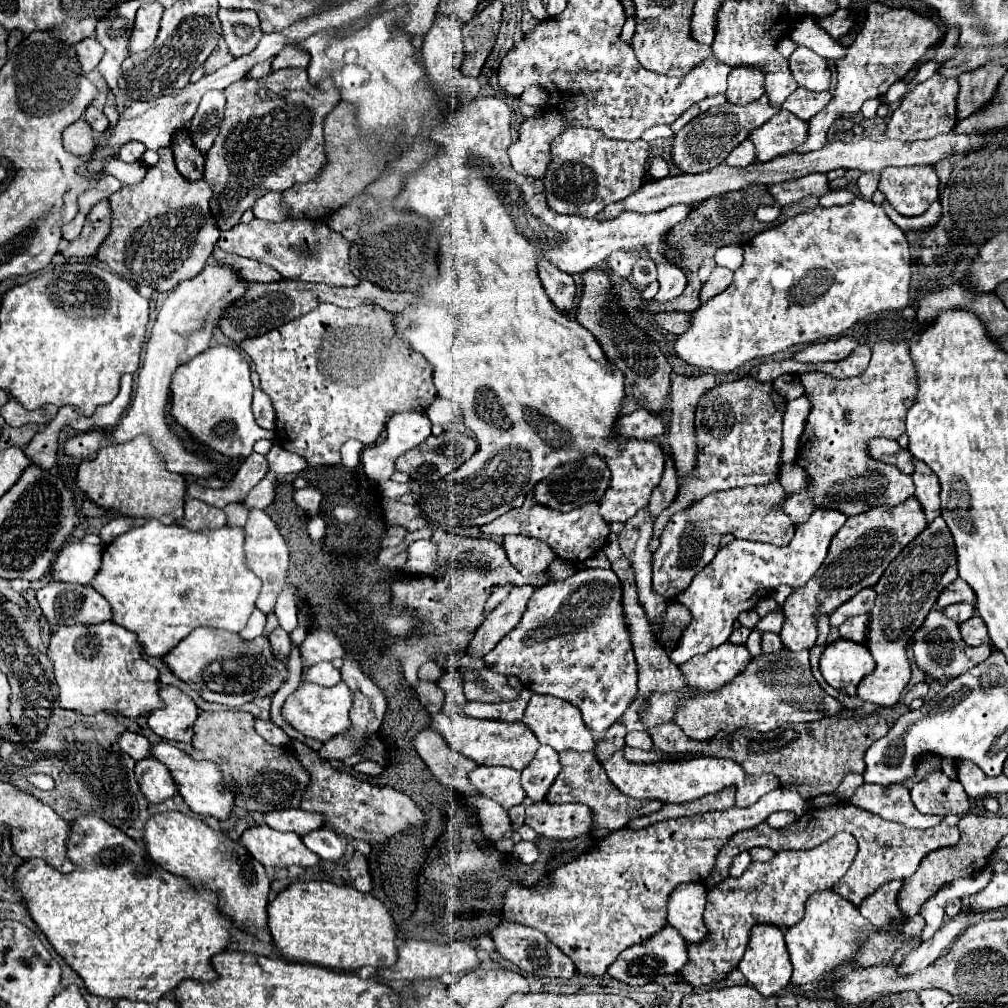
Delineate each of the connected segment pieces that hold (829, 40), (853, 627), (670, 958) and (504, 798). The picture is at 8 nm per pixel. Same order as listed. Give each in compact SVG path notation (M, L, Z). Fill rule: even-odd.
M805 17L793 27L791 39L797 45L807 47L807 49L811 49L817 55L827 57L827 59L837 59L837 57L845 55L845 47L841 47L841 43L835 41L833 37L825 35L825 31L813 21L813 17Z
M857 615L853 619L847 619L839 627L839 635L843 639L849 639L849 641L865 643L865 631L867 631L867 627L869 627L869 615Z
M665 925L661 931L657 931L657 935L651 935L649 939L645 939L645 943L625 949L617 957L617 961L607 969L607 973L613 979L619 979L629 985L645 985L659 975L677 975L685 963L687 963L685 939L681 939L681 935L677 935L677 931L673 931L673 927Z
M475 767L475 771L469 773L469 783L481 795L497 801L505 811L509 811L525 799L519 777L519 771L509 767Z

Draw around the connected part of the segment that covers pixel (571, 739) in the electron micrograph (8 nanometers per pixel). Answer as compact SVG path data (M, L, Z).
M533 693L533 697L527 703L523 723L533 731L533 735L537 737L539 743L551 745L555 751L563 751L563 749L593 751L593 747L595 747L593 733L589 731L589 727L585 727L583 719L581 719L581 711L577 711L577 707L573 707L571 703L565 703L563 699L557 699L553 695Z

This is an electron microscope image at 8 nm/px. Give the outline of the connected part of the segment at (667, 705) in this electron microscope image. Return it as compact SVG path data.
M653 693L651 695L651 705L649 709L641 715L641 723L649 729L659 727L663 723L671 723L675 713L679 709L677 697L675 695L663 695L663 693Z

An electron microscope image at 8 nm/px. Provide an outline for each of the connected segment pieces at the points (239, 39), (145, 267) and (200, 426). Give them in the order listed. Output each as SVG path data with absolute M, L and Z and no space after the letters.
M219 9L223 39L229 47L229 53L237 59L249 55L261 39L259 19L253 11L227 11Z
M161 149L159 163L149 167L139 185L123 187L109 197L111 233L97 249L95 257L137 285L149 285L157 291L171 291L181 281L199 275L215 249L219 229L215 227L209 211L209 199L211 187L203 179L183 179L175 167L173 151Z
M215 345L215 347L207 349L205 353L197 355L195 359L191 359L183 367L179 367L171 381L171 415L173 415L173 419L183 429L187 429L193 439L197 439L199 443L203 443L209 449L223 453L227 457L239 457L239 455L249 457L253 453L255 441L275 439L275 431L263 429L255 423L251 408L252 399L253 385L249 379L249 363L237 349L225 347L225 345Z

